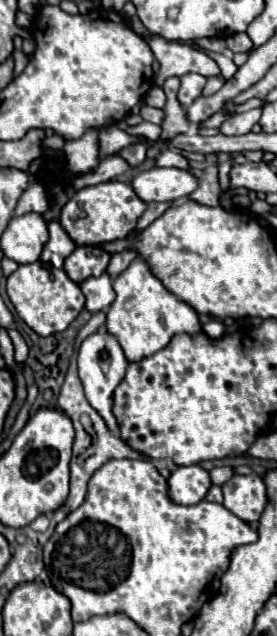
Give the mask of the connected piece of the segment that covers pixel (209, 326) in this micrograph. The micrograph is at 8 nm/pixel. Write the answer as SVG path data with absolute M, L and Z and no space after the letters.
M210 320L204 324L204 330L206 334L212 338L212 340L218 340L220 336L224 336L224 324L220 320Z

